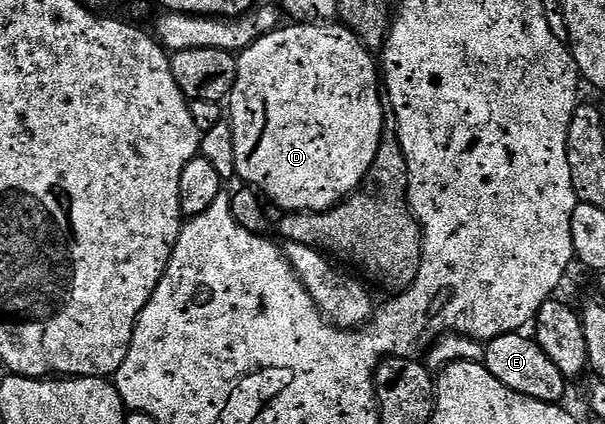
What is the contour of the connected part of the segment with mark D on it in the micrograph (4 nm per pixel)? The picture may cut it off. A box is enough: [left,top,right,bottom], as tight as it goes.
[227,23,387,213]

